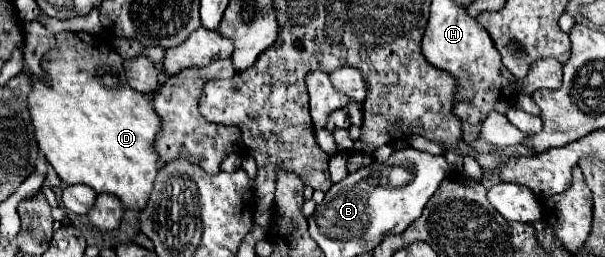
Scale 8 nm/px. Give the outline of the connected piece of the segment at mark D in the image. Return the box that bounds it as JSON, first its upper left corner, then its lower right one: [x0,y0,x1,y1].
[28,32,162,210]

